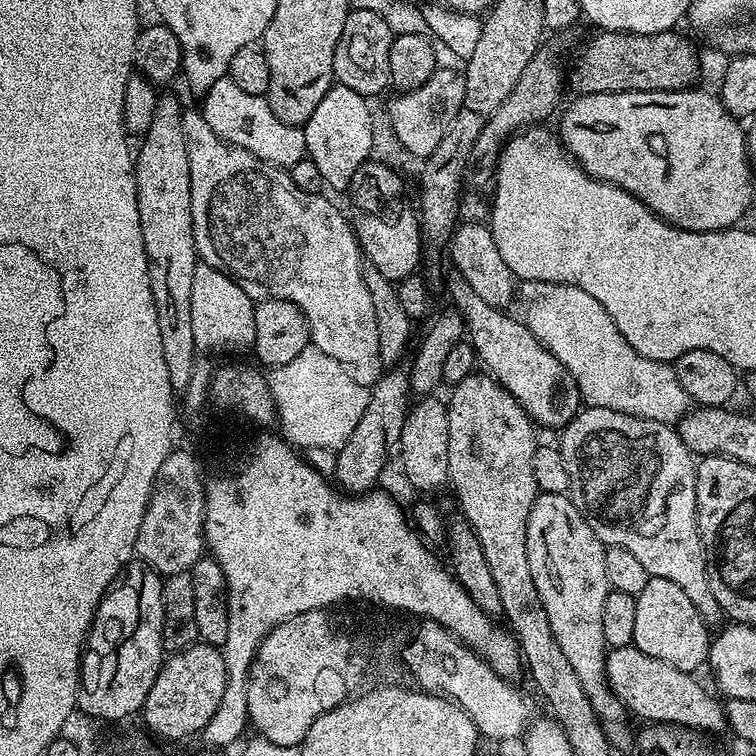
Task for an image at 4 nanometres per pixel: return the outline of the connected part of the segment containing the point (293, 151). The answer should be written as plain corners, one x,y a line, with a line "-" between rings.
226,75
208,91
203,93
202,111
210,130
218,134
228,144
238,146
250,154
254,154
262,162
273,164
276,168
291,170
299,160
307,157
304,129
299,124
287,124
270,110
267,99
258,94
246,94
237,83

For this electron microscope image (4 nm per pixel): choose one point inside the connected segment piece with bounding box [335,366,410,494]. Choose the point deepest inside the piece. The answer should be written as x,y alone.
360,461

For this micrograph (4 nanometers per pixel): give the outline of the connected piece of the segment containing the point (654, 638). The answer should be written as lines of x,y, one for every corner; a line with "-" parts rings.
654,576
635,597
638,611
634,617
634,647
642,654
650,654
650,658
670,662
670,666
683,672
695,673
696,668
703,669
708,659
710,628
698,610
694,610
694,602
686,598
686,593
679,586
674,586
674,582

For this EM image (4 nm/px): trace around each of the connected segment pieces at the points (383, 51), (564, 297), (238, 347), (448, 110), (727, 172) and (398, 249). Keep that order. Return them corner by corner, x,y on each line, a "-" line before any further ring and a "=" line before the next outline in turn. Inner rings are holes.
353,7
346,18
346,26
342,26
342,38
338,38
338,46
334,50
334,80
342,86
350,86
358,94
366,98
373,98
385,87
389,87
390,74
390,48
393,40
390,26
374,10
=
526,280
519,285
519,299
524,299
528,313
522,316
525,324
566,366
580,391
580,399
589,408
618,410
634,418
646,418
673,426
690,410
690,401
682,382
678,382
675,367
663,360
642,358
618,334
618,326
610,322
610,314
602,310
595,298
586,290
569,284
547,284
537,280
=
197,263
190,296
190,319
193,323
194,344
199,353
207,356
248,351
256,343
255,301
228,275
214,270
209,264
=
437,67
428,82
423,82
418,89
396,94
388,104
388,120
392,123
392,132
396,140
412,156
427,158
438,146
442,134
446,134
446,126
458,114
462,106
462,98
466,94
464,73
449,68
=
696,86
684,88
681,92
607,92
606,94
577,95
576,101
564,112
560,120
558,135
569,156
596,180
618,186
634,198
638,198
651,212
682,232
717,232
723,228
734,228
741,223
744,212
752,204
752,188
748,185
753,169
748,163
748,141
741,121
722,106
719,95
699,92
=
370,158
354,172
350,195
356,207
354,231
363,259
378,270
378,274
393,282
417,275
419,268
416,267
422,264
420,218
413,201
411,204
404,193
403,180
392,169
379,164
376,158

